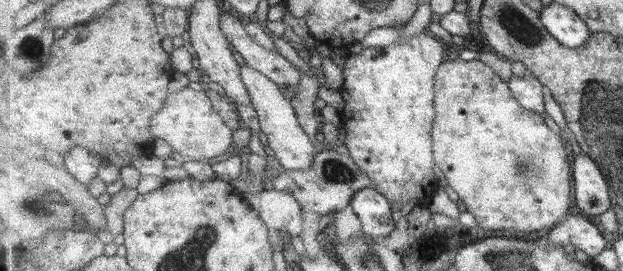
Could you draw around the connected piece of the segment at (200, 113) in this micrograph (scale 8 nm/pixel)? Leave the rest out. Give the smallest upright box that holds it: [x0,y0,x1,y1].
[153,88,233,162]

